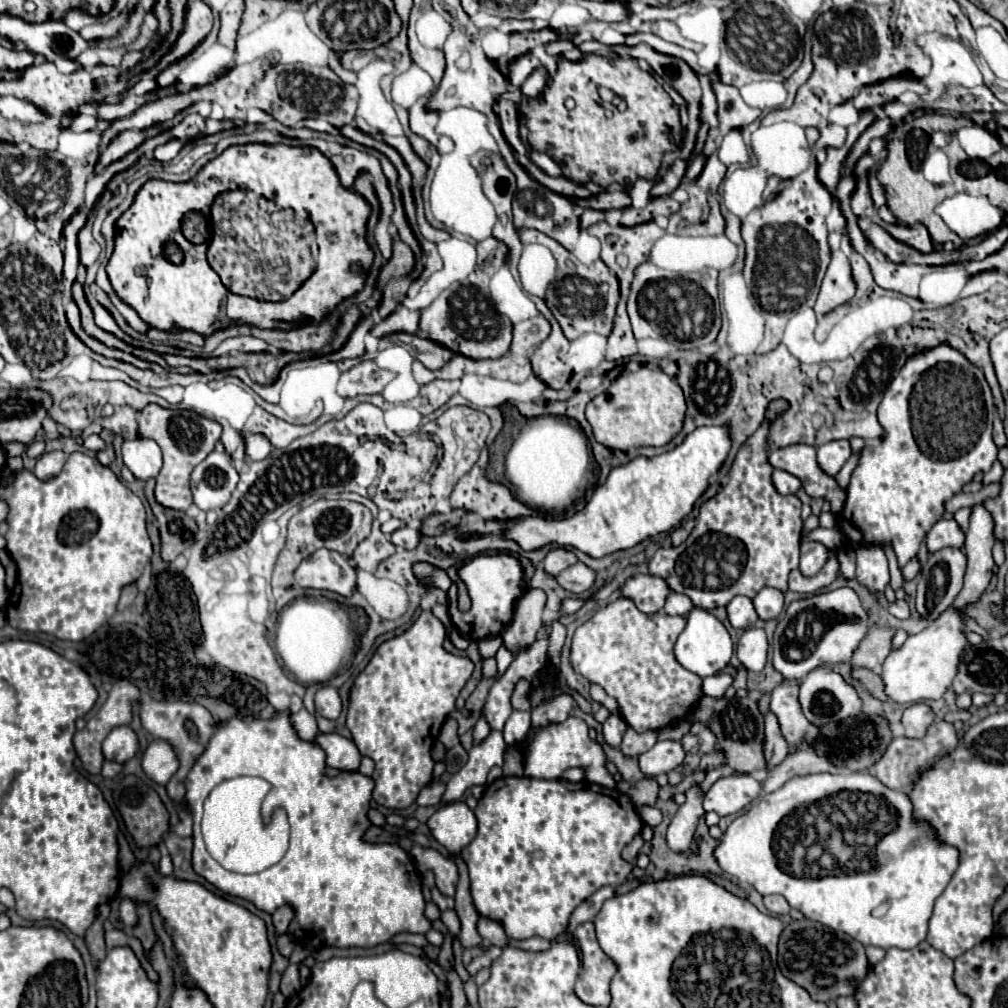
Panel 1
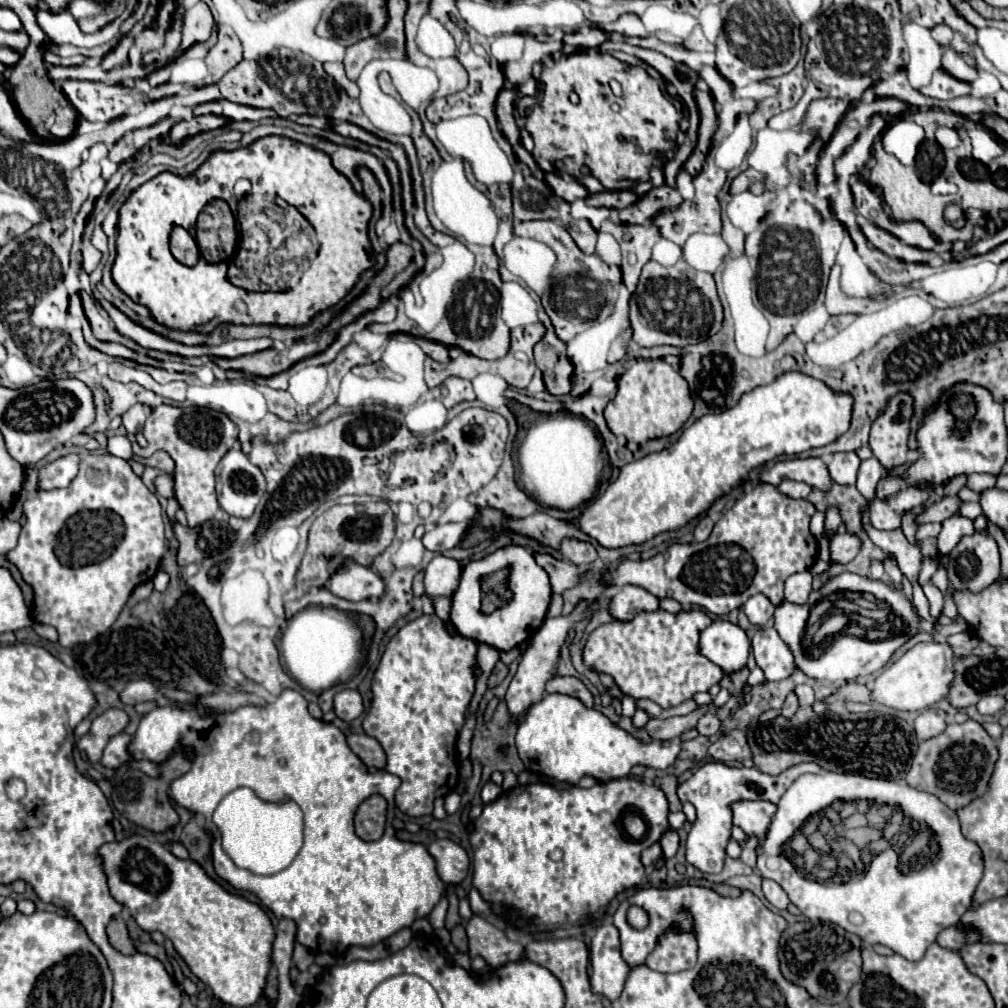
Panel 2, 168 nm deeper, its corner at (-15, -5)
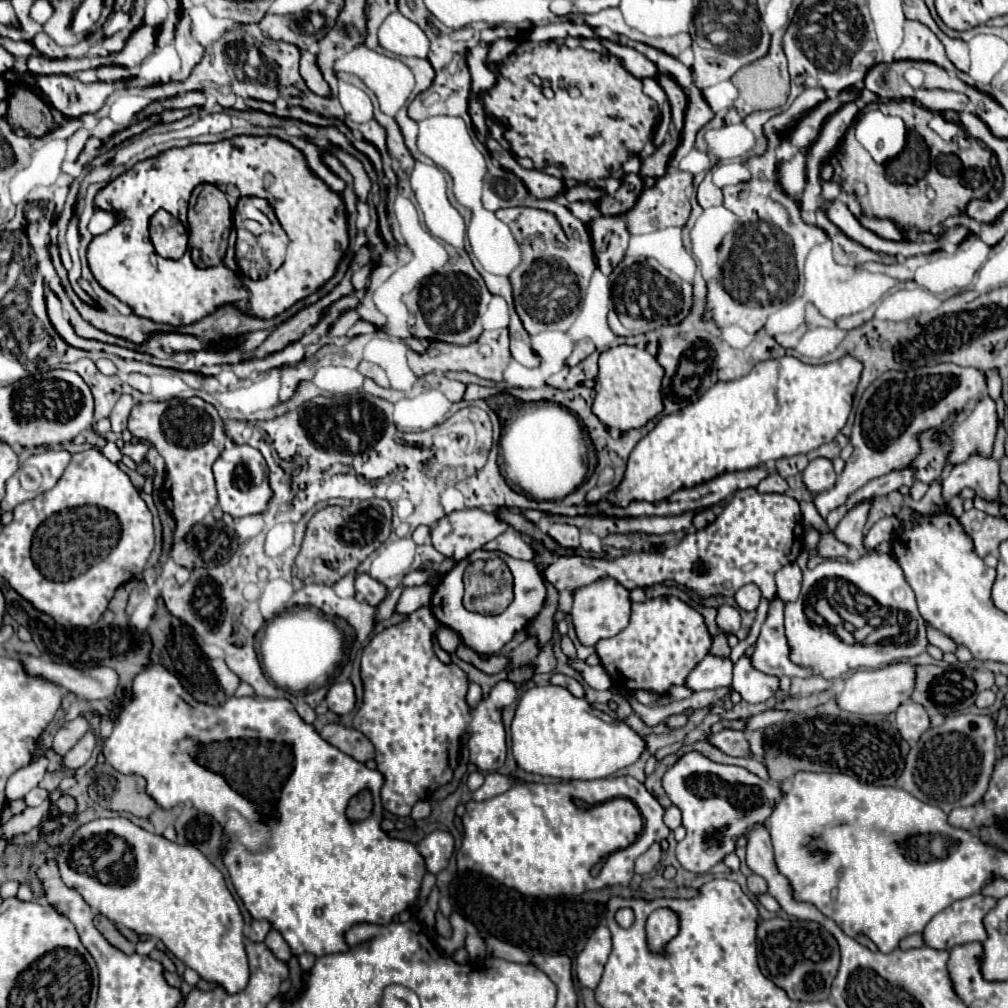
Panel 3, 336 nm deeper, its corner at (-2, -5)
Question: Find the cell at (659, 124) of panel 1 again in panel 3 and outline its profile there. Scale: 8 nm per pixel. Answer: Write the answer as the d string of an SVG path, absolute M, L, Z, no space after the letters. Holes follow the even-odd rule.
M549 42L547 46L537 46L533 52L517 54L513 60L505 58L501 64L491 66L493 72L495 68L497 82L489 92L483 94L485 112L503 122L503 136L511 144L511 150L517 156L529 156L535 162L535 168L543 168L543 164L557 164L563 168L563 178L573 178L577 182L597 182L607 176L619 178L621 164L643 150L655 126L657 102L643 92L641 80L629 74L623 64L611 54L591 52L583 46L567 48L565 44L559 46ZM533 74L549 80L553 98L545 98L539 88L529 82L529 76Z

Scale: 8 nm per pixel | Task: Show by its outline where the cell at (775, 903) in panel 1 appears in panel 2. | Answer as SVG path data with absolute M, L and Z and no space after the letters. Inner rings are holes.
M764 880L764 882L762 882L762 890L764 890L766 900L768 900L772 906L776 906L778 910L786 910L786 908L790 906L790 900L788 900L786 892L784 892L776 882Z

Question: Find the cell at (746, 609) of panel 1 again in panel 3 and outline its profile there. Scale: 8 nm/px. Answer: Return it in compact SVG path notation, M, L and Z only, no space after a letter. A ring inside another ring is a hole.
M745 584L735 592L735 600L741 610L757 610L761 600L761 590L755 584Z

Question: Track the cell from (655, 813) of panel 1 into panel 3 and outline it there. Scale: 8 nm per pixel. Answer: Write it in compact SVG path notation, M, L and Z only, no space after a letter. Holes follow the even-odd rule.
M671 806L671 808L665 810L664 822L671 830L675 830L677 826L681 826L681 812L679 812L677 806Z

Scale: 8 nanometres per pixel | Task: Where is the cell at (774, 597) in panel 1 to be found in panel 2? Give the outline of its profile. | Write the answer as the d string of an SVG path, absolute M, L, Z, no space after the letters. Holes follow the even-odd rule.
M810 572L792 574L788 578L788 582L786 582L784 600L792 602L792 604L804 604L808 600L810 590L812 590L812 576L810 576Z

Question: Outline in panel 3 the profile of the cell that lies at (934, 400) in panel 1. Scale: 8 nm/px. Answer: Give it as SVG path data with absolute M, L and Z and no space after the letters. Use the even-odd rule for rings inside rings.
M987 396L981 402L977 402L977 408L969 416L951 424L949 438L953 442L953 454L949 456L949 462L965 462L969 454L973 454L975 450L979 450L981 454L991 454L995 432L997 410L995 402Z

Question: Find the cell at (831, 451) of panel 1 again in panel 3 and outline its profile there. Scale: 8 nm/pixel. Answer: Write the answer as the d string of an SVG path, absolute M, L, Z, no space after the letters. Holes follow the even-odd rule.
M817 458L817 460L809 462L809 466L803 470L803 486L811 494L821 494L821 492L833 488L835 480L837 480L837 476L835 476L833 464L827 458Z

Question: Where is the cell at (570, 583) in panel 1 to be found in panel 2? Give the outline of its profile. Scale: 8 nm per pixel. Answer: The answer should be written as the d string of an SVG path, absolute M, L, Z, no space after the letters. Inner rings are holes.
M534 554L534 558L548 572L552 590L556 594L562 594L564 590L570 590L580 582L580 572L572 562L556 560L556 558L548 556L548 554Z

